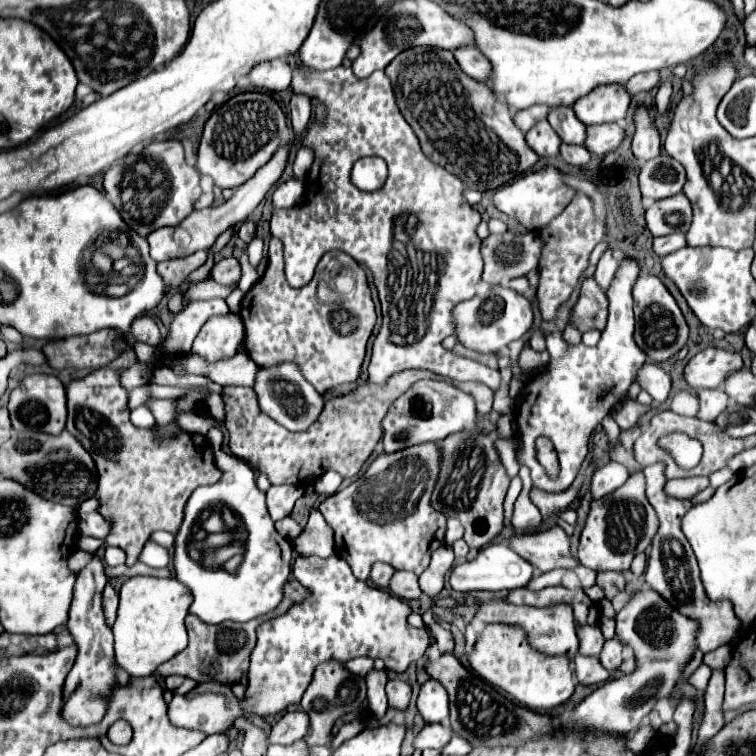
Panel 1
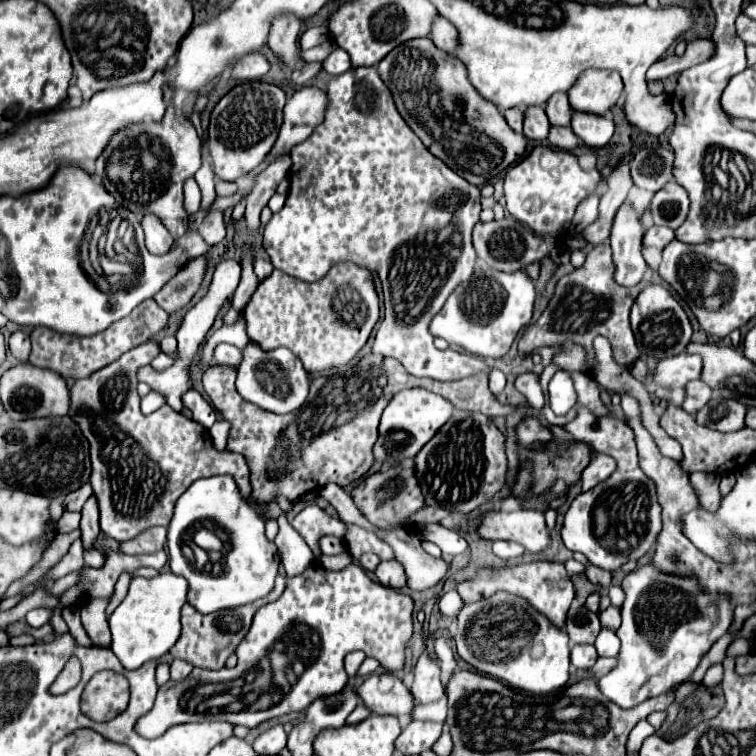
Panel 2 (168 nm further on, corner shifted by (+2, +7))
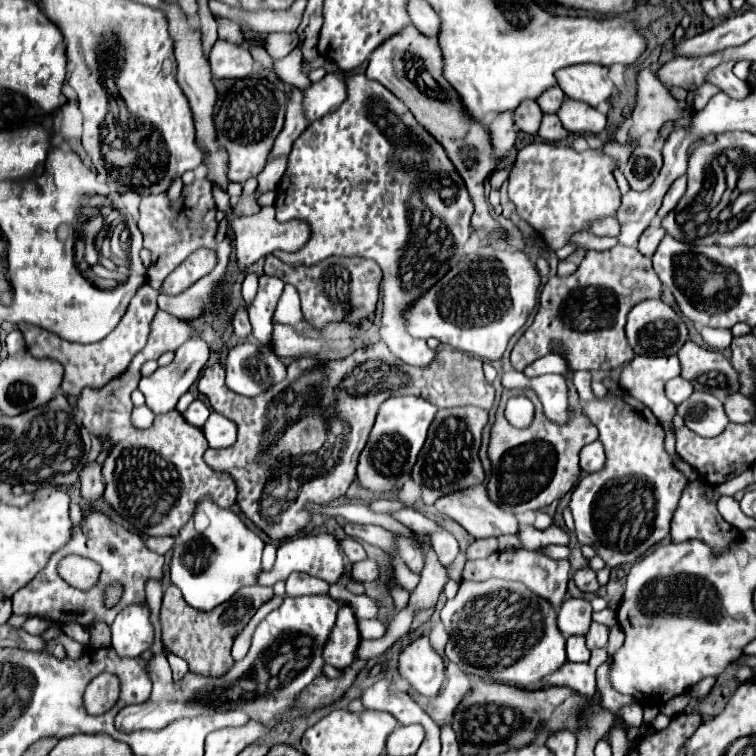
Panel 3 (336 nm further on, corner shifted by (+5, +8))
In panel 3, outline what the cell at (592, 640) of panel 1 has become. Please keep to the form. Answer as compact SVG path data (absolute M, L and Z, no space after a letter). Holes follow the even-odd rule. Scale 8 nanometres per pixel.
M568 598L562 602L558 610L558 628L568 638L574 634L586 634L592 618L592 606L590 602L582 598Z

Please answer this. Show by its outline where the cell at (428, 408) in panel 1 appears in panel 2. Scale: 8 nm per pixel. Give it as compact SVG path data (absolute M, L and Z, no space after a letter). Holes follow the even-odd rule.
M413 387L413 389L403 389L397 393L391 403L385 407L381 425L379 425L379 439L375 443L375 459L387 463L387 465L397 465L403 459L415 457L419 449L449 421L453 415L453 403L433 391L427 391L423 387Z

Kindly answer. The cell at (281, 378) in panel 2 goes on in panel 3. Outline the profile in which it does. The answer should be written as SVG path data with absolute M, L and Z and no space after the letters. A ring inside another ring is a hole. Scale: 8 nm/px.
M242 342L226 360L226 386L242 396L264 394L272 384L286 378L286 364L266 346Z

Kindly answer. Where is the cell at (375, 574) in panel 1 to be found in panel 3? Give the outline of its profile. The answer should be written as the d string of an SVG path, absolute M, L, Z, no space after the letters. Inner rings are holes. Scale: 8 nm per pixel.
M342 538L342 552L346 554L346 558L348 558L352 564L366 558L364 548L362 548L360 542L356 542L354 538Z

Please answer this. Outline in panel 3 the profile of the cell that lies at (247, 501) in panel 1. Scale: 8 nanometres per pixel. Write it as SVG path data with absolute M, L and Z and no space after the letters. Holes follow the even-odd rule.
M208 498L202 500L176 540L172 562L170 562L170 578L184 596L184 600L196 610L212 610L222 602L230 600L242 586L256 584L256 574L262 572L262 550L264 542L258 534L250 532L248 526L232 512L214 506ZM198 546L210 546L212 554L206 562L196 562L192 554Z

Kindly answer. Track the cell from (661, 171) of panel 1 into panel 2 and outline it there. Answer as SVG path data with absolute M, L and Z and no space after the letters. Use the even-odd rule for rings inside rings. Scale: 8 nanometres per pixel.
M639 149L631 161L633 183L647 191L659 191L673 179L675 155L671 149Z

